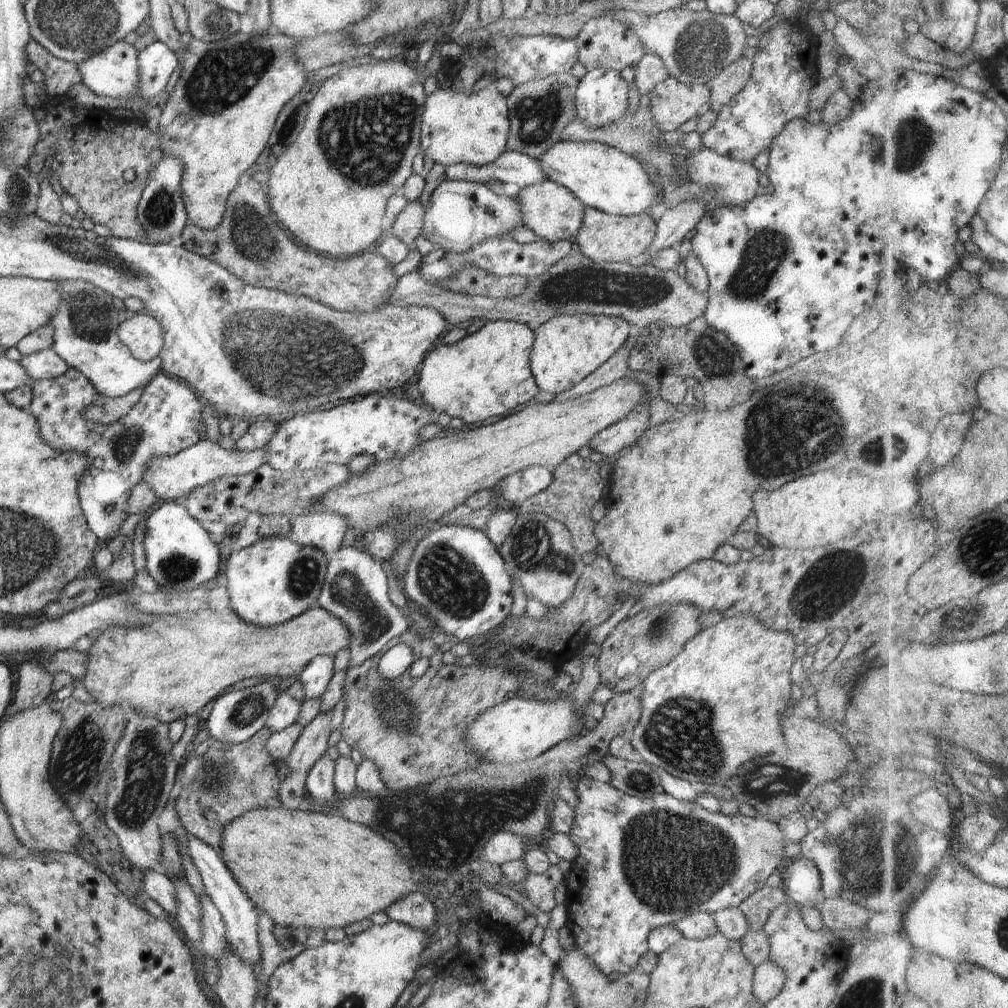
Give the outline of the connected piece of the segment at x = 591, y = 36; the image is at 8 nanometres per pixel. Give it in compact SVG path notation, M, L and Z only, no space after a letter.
M598 16L591 18L582 27L575 38L578 47L579 61L586 70L592 72L597 68L612 69L619 72L626 66L635 67L643 57L643 44L634 31L626 28L621 22L615 21L611 16Z

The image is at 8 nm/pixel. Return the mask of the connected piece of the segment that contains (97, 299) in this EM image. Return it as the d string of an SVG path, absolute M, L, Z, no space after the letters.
M58 279L61 301L51 316L50 325L54 330L51 348L60 355L69 367L79 370L91 383L100 395L105 397L123 397L134 389L144 388L151 378L162 372L162 359L158 356L150 362L142 362L133 357L131 350L119 339L116 328L122 321L118 309L112 305L112 295L101 288L83 280Z

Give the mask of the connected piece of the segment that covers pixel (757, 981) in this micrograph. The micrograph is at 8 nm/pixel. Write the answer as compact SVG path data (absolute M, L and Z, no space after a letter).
M769 958L755 967L752 981L754 996L766 1006L784 988L785 974L782 968L775 965Z

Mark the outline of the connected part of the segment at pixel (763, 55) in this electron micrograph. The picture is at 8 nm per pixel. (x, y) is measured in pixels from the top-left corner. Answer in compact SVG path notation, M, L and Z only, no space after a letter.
M787 20L756 36L758 52L752 60L750 78L743 89L721 108L714 124L701 136L706 149L723 157L752 163L760 152L770 150L774 138L787 122L808 114L810 89L817 81L816 66L804 63L796 44L816 44L817 40L810 36L808 40L801 40L800 34L804 34L804 29Z

